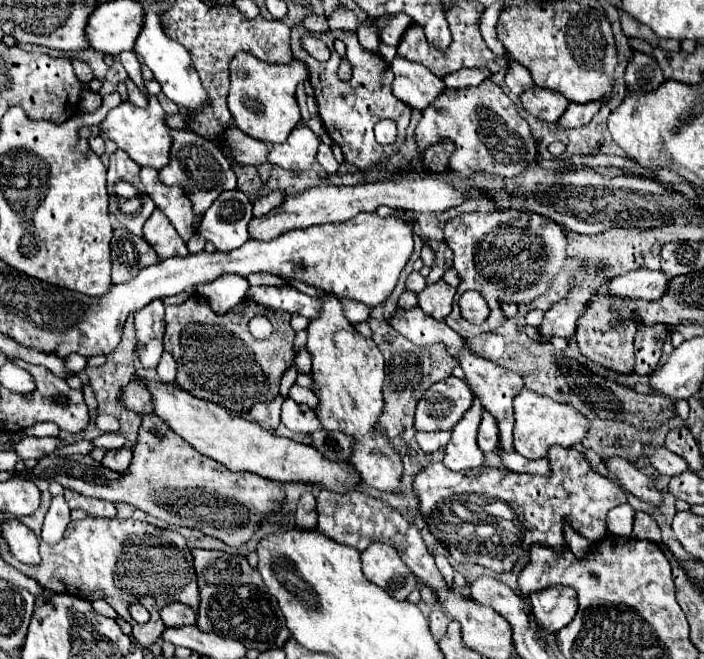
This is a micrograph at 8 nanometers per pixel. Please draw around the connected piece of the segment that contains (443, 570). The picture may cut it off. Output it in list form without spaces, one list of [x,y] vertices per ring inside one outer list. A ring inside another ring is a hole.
[[[435,557],[435,563],[437,563],[439,573],[443,575],[445,585],[447,585],[447,587],[453,587],[453,567],[451,567],[451,563],[449,563],[445,557]]]

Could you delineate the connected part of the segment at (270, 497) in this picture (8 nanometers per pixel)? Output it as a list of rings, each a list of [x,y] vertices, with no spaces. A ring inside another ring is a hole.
[[[155,415],[143,417],[139,439],[133,449],[133,461],[123,473],[109,471],[89,455],[77,453],[67,457],[45,455],[35,467],[29,467],[27,473],[13,471],[13,477],[29,481],[43,479],[47,483],[55,481],[83,497],[97,497],[111,503],[123,501],[171,525],[199,529],[201,533],[221,539],[233,547],[249,541],[261,519],[279,509],[283,501],[283,491],[279,491],[275,481],[245,471],[233,473],[225,465],[199,455],[189,443],[171,433],[171,429]]]

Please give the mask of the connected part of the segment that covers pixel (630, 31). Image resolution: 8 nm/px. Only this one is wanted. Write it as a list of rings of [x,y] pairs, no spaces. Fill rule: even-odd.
[[[621,13],[619,21],[621,21],[621,31],[623,31],[627,37],[639,37],[639,39],[643,39],[643,41],[647,41],[647,43],[657,45],[657,35],[655,35],[647,25],[635,21],[635,19],[633,19],[631,15],[627,15],[627,13]]]

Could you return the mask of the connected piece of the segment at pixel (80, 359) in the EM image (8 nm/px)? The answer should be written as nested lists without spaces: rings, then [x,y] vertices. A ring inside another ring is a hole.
[[[71,353],[71,355],[67,355],[65,359],[65,367],[71,371],[71,373],[79,373],[79,371],[83,371],[85,369],[85,357],[83,355],[77,355],[77,353]]]

